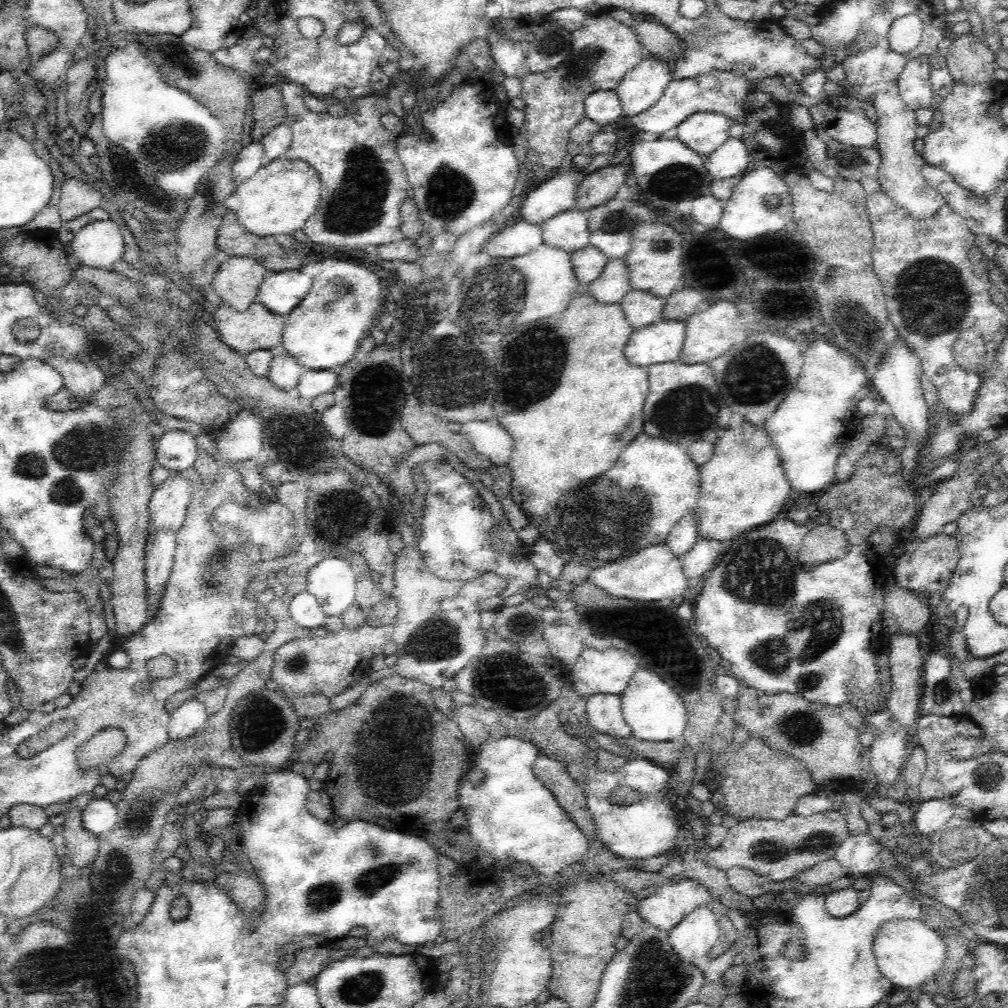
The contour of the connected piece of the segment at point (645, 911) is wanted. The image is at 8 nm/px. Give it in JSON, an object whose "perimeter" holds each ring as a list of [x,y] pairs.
{"perimeter":[[[684,877],[678,878],[678,882],[665,885],[662,883],[662,886],[659,885],[657,889],[654,887],[654,893],[639,900],[637,911],[645,922],[669,933],[669,931],[674,928],[674,926],[677,926],[692,910],[702,905],[710,907],[718,916],[726,914],[727,908],[711,895],[708,887],[702,886],[697,880]]]}

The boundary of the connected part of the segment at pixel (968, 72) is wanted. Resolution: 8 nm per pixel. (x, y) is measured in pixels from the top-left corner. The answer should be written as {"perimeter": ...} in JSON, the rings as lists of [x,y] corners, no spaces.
{"perimeter":[[[971,31],[956,35],[951,42],[945,51],[945,59],[954,82],[982,84],[993,77],[996,55],[988,44]]]}

